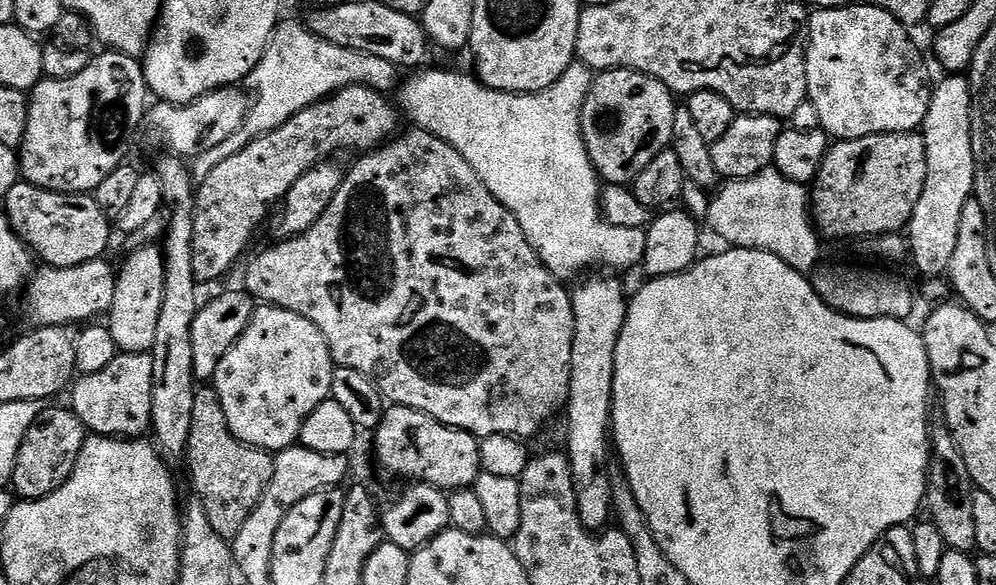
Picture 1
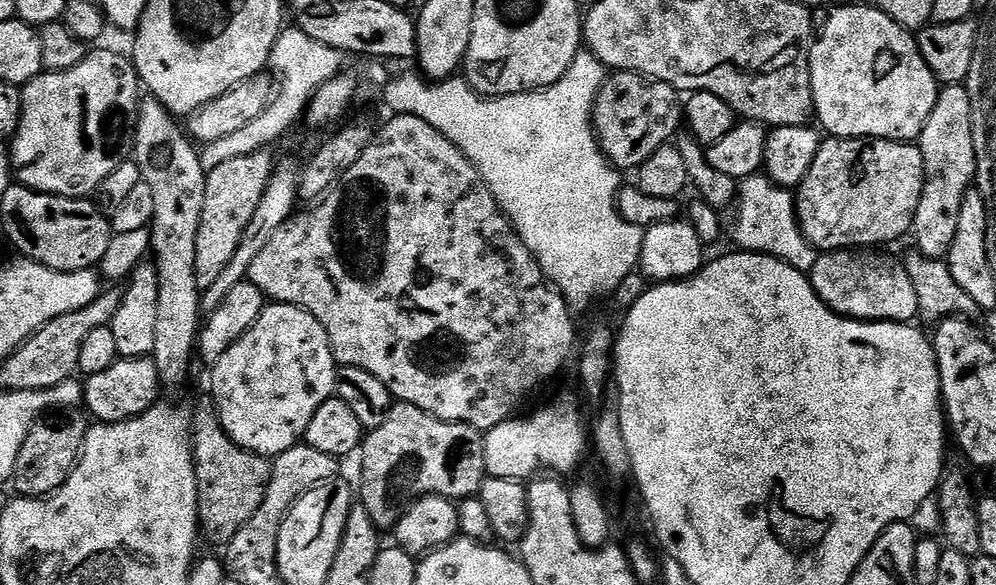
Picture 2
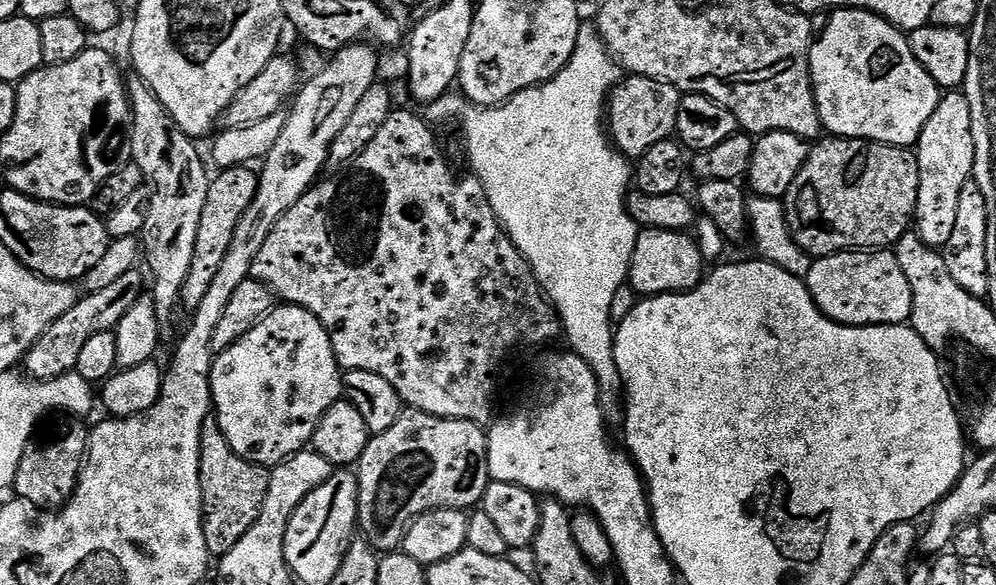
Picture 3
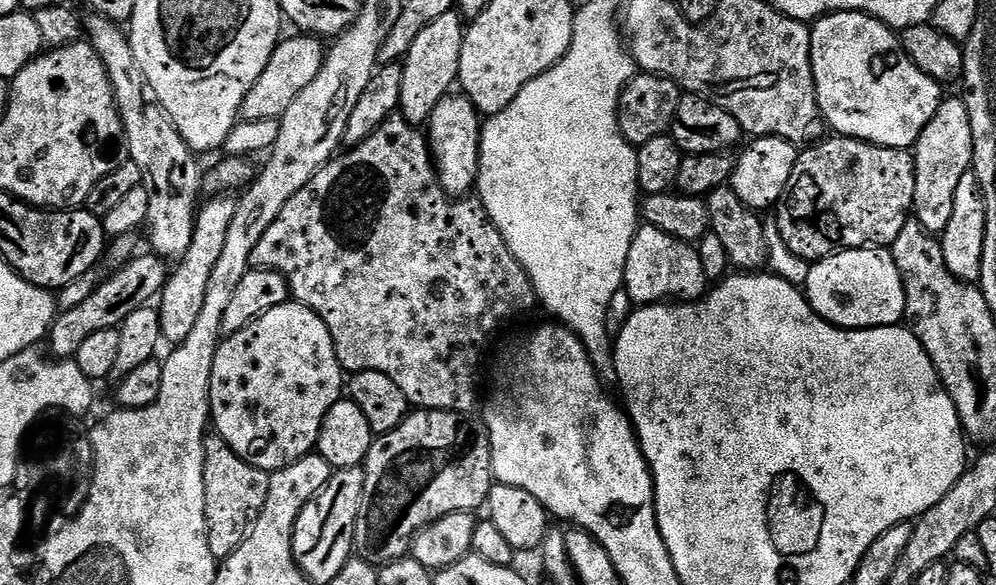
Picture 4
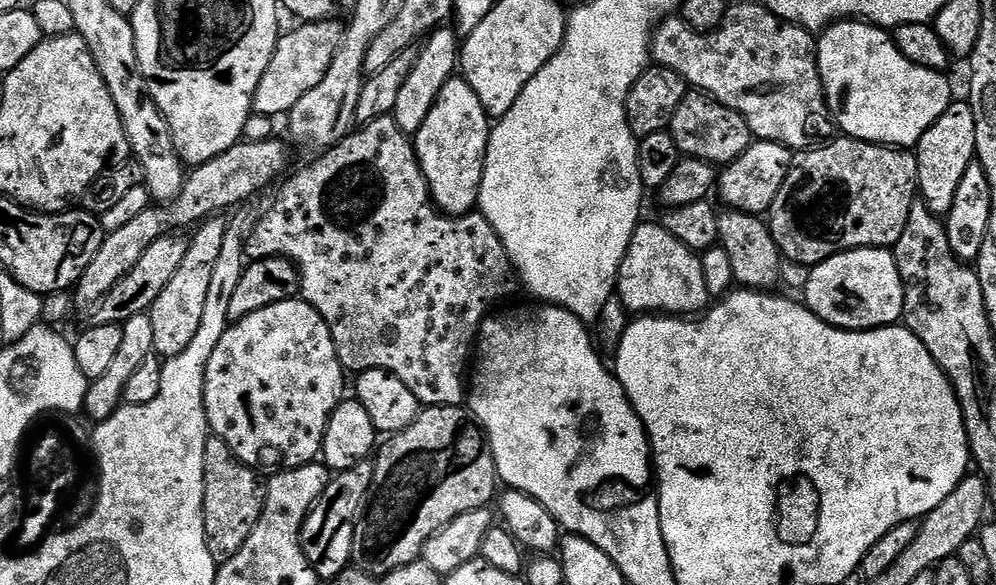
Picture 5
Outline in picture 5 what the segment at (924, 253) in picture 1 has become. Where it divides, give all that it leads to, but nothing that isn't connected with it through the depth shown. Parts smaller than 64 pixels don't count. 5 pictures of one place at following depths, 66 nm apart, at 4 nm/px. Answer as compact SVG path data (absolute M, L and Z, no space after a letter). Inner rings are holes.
M954 102L922 134L922 138L916 144L914 155L918 162L918 185L919 199L929 208L932 213L941 218L947 217L950 206L954 206L954 194L958 185L962 182L962 174L966 174L966 166L976 159L976 127L974 126L974 110L971 103Z

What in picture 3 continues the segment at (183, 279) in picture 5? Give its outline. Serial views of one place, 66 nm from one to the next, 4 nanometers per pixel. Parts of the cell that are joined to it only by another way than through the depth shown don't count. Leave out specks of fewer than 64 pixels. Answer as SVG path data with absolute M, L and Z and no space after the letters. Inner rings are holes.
M248 166L225 168L211 177L206 206L202 206L202 222L198 222L198 238L194 241L194 262L190 262L190 274L186 274L180 295L181 305L185 309L188 307L188 310L194 310L198 302L202 302L206 290L210 290L210 282L214 282L214 274L218 274L218 269L222 266L222 258L226 258L234 230L238 228L246 206L250 206L258 190L260 177L252 170Z

